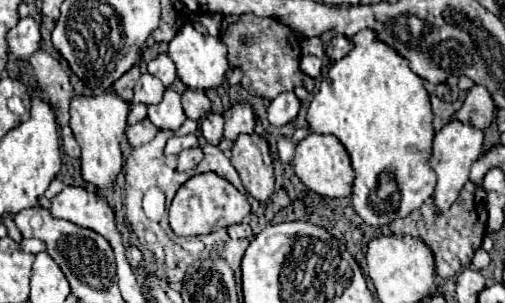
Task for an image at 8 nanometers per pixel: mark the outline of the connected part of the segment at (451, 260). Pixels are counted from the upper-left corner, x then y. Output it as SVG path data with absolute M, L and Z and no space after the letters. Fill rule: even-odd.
M467 183L459 195L459 199L453 203L453 207L447 213L439 213L435 207L435 199L427 199L423 205L423 211L407 215L405 219L395 219L391 223L391 231L395 235L413 235L417 239L423 239L435 255L437 261L437 275L439 277L453 277L463 267L467 267L475 255L475 251L481 247L487 227L487 209L485 209L487 191L475 183Z

